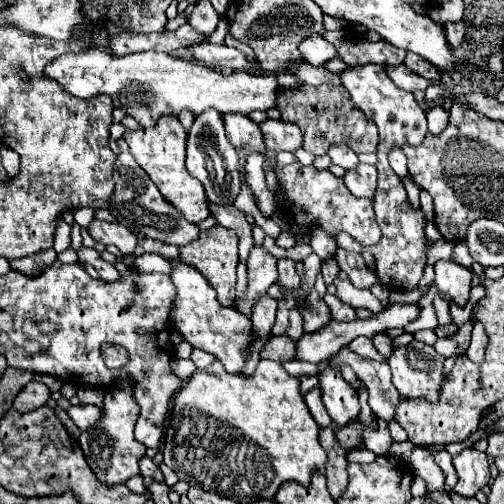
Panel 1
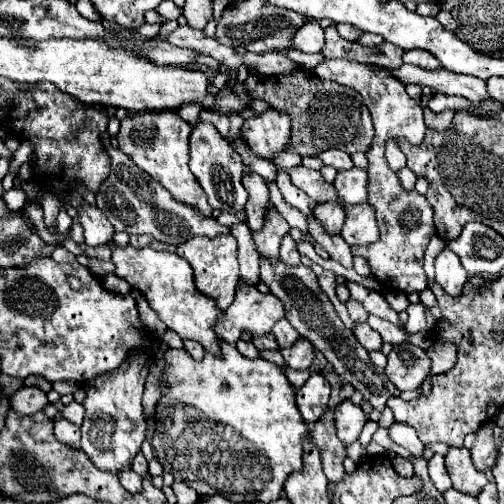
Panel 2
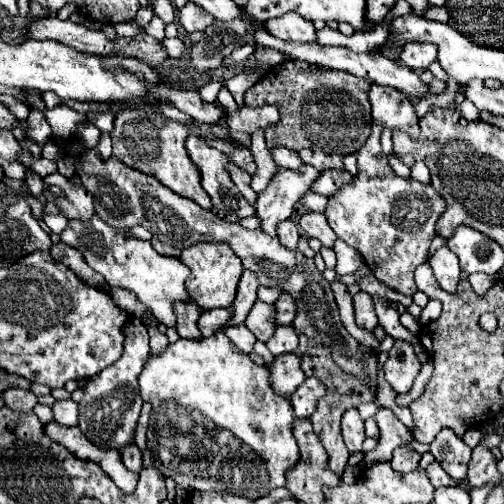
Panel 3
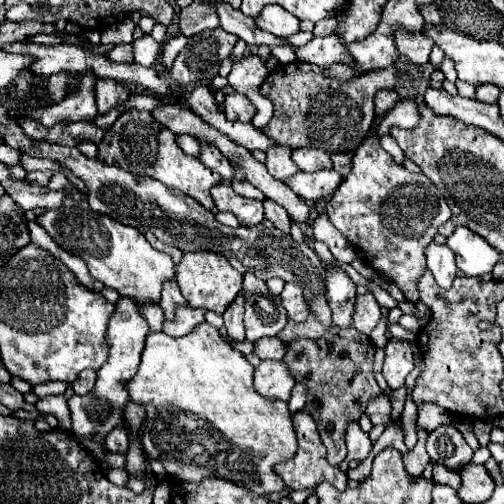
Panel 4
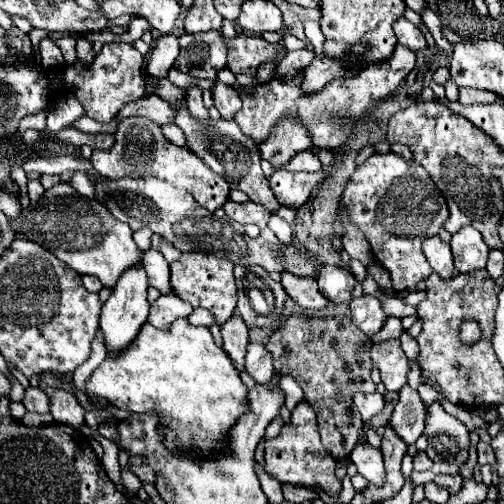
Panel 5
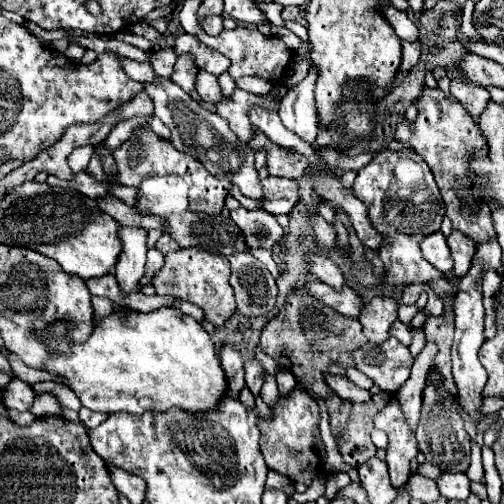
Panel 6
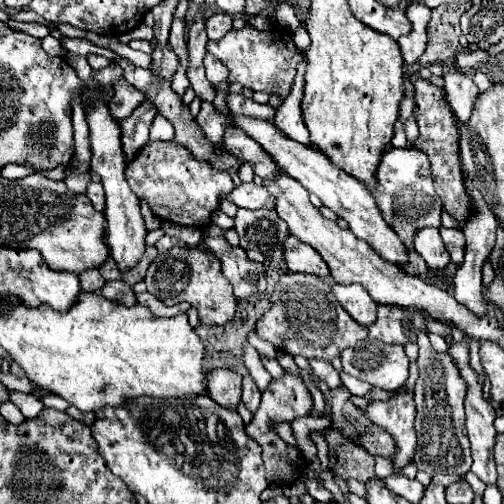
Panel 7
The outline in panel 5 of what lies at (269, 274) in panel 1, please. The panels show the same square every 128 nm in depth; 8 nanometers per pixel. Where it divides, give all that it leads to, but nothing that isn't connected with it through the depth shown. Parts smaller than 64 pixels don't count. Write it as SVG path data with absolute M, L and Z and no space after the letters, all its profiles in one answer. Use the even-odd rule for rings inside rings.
M294 114L284 116L278 128L274 128L270 136L258 146L260 156L268 160L274 170L280 170L296 152L308 148L312 148L312 138L308 136L308 130L300 126Z

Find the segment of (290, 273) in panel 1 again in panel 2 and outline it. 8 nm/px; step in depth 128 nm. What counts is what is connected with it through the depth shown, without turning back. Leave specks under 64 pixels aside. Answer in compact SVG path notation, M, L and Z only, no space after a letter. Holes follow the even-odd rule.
M286 234L282 238L282 244L280 244L280 260L288 266L296 266L300 264L300 254L298 254L298 248L296 248L296 242L290 238L290 234Z

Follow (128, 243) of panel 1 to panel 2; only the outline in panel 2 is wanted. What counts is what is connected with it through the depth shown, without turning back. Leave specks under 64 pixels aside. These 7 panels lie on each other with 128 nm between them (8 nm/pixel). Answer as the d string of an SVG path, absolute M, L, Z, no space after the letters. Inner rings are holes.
M84 202L78 210L78 218L80 224L84 228L84 238L88 246L100 246L100 244L108 244L114 236L114 228L108 222L108 218L104 216L104 212L100 212L96 206Z

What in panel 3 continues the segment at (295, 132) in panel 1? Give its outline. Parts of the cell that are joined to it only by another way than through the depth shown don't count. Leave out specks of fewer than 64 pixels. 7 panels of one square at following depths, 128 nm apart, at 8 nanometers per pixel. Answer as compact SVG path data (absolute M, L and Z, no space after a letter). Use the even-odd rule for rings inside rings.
M242 106L236 112L228 114L228 126L232 130L242 130L242 132L248 132L248 134L252 134L258 128L274 126L276 120L280 120L280 114L272 106L260 106L260 108Z

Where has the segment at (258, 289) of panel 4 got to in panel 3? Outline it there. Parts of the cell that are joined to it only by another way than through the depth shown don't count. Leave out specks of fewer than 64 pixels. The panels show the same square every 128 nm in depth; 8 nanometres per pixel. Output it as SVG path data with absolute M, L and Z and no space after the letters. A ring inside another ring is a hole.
M256 300L246 322L248 330L262 342L268 342L276 330L276 308L274 304L266 304L262 300Z

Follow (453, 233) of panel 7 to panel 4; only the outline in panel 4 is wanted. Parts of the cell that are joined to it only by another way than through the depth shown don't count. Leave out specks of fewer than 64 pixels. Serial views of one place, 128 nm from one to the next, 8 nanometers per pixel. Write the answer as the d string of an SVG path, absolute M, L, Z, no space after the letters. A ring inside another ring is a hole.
M458 226L446 244L456 256L458 270L466 276L490 274L498 262L496 248L492 248L482 236L464 226Z

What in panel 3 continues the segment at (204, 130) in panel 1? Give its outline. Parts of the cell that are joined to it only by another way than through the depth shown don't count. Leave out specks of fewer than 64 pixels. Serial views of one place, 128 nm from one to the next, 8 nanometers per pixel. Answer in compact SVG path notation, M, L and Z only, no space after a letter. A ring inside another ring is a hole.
M196 136L186 138L186 150L192 162L200 168L202 186L212 198L212 204L216 210L236 220L254 216L256 208L250 206L244 200L244 196L240 196L240 190L234 186L230 174L224 168L226 162L230 162L226 154L218 152L216 148L210 148L202 138L196 138Z

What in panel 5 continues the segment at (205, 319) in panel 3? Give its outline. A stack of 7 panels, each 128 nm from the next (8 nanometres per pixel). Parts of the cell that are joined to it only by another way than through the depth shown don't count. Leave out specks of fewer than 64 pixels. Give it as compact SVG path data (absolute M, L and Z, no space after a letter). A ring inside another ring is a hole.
M160 296L158 300L154 300L150 304L150 316L148 320L156 326L156 328L168 328L176 318L186 318L194 308L180 300L178 296Z

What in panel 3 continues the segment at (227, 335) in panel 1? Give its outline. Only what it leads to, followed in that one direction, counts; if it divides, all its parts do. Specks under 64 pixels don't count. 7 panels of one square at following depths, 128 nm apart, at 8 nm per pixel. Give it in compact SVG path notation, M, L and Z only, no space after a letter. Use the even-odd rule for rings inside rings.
M92 216L88 224L82 220L68 220L68 226L62 230L60 240L84 254L84 260L90 268L100 272L106 282L114 288L130 290L138 296L138 300L166 326L176 326L176 316L172 312L172 304L176 300L190 302L190 296L184 288L184 282L190 274L188 266L184 266L178 258L158 254L150 242L134 238L130 232L120 232L116 228L108 228L98 216Z

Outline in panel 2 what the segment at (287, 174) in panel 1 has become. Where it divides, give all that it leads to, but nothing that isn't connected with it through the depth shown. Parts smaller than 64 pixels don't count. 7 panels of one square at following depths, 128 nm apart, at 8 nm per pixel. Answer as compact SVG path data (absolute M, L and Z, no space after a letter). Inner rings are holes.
M296 166L296 168L292 168L292 182L300 190L304 190L310 198L314 198L316 202L330 202L330 200L340 202L334 186L328 184L318 170L308 170L304 166ZM344 204L346 210L346 222L342 228L342 238L350 246L360 246L360 244L372 244L380 238L376 218L374 218L374 208L370 204L358 204L358 206L348 206Z

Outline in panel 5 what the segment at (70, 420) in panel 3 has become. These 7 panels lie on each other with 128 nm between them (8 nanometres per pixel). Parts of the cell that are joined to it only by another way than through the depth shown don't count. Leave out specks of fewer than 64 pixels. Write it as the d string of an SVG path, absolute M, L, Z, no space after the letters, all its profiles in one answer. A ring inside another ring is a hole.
M28 386L24 390L22 404L30 412L38 412L38 414L46 414L48 412L48 396L40 388L34 388L34 386Z

